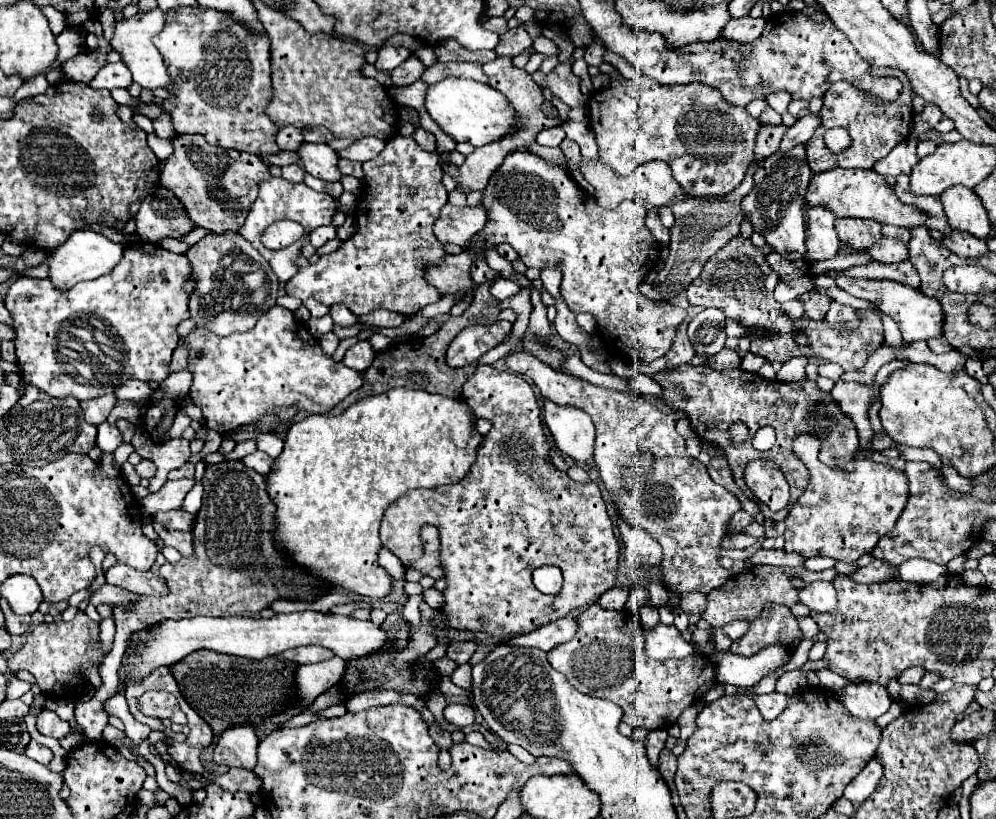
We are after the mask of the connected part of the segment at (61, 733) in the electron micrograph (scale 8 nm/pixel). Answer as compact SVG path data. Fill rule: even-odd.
M41 710L39 716L37 716L37 730L45 736L51 736L51 738L65 738L69 732L71 732L71 726L69 722L61 720L55 712L49 712L49 710Z

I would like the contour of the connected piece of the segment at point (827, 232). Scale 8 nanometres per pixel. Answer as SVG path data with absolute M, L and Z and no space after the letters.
M807 208L807 250L809 260L825 260L833 258L839 248L837 232L833 230L835 218L827 210Z

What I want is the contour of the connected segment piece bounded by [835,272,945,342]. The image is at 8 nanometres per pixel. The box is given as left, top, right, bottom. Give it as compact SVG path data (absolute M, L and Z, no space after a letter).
M837 272L835 274L835 282L839 288L843 288L845 292L863 298L867 302L873 302L879 306L881 312L885 312L887 316L891 316L905 342L915 342L915 340L929 340L929 338L937 338L943 336L943 308L935 298L925 296L921 290L917 288L909 288L905 284L899 282L889 282L889 280L867 280L867 278L849 278L845 272Z

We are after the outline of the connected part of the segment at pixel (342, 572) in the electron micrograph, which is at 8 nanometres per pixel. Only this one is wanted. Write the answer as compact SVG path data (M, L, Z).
M397 388L397 390L389 390L389 394L363 398L341 416L307 416L305 420L295 422L291 430L287 430L285 448L281 456L275 458L273 468L267 476L267 494L277 504L277 512L275 512L277 526L273 530L277 550L283 550L285 554L289 554L289 558L293 558L293 562L297 566L303 566L309 574L317 576L319 580L325 580L325 586L341 586L345 590L351 590L353 594L361 594L373 600L385 598L387 594L391 594L391 582L393 582L393 578L387 574L385 568L379 566L379 560L377 560L379 550L383 546L379 540L379 524L381 524L385 508L411 488L437 488L437 486L455 484L457 480L461 480L469 472L471 464L475 462L475 454L481 440L483 436L477 434L477 430L473 428L473 412L469 410L469 406L465 406L463 400L453 400L441 394L429 394L423 390L407 390L407 388Z

